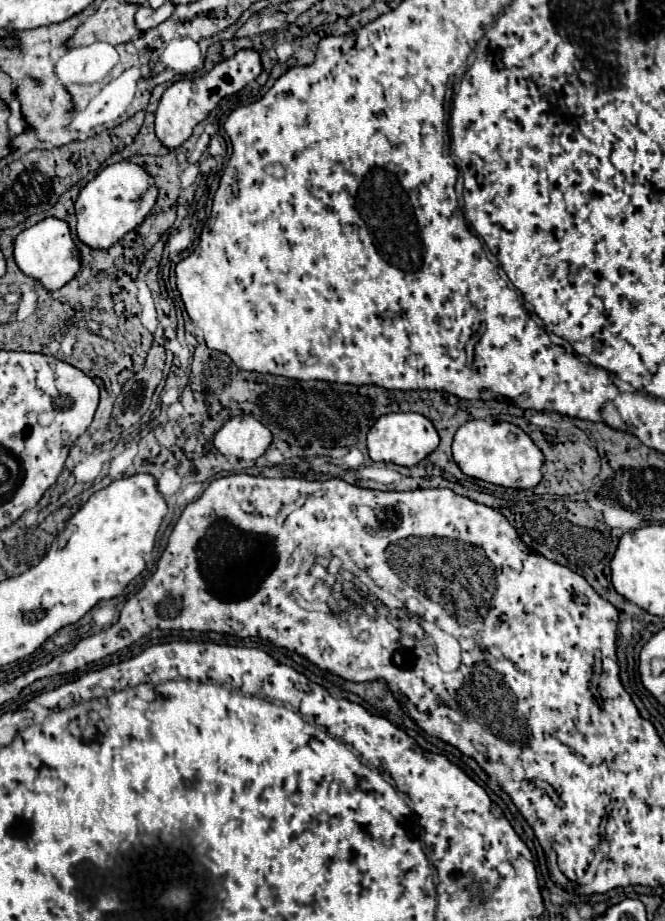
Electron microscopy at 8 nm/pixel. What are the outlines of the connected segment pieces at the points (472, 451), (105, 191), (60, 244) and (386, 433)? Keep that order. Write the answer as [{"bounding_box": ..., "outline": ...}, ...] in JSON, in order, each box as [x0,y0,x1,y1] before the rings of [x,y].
[{"bounding_box":[453,420,543,488],"outline":[[[469,420],[453,438],[453,460],[463,474],[503,488],[535,488],[541,480],[543,454],[517,426],[495,420]]]},{"bounding_box":[77,162,157,250],"outline":[[[119,162],[101,170],[77,196],[77,238],[91,250],[107,250],[117,244],[127,232],[135,230],[153,208],[157,200],[157,188],[153,178],[137,164]]]},{"bounding_box":[15,218,79,290],"outline":[[[45,218],[35,226],[23,230],[15,238],[15,262],[25,276],[41,282],[47,290],[63,288],[79,270],[79,250],[71,238],[67,222]]]},{"bounding_box":[367,412,439,466],"outline":[[[397,412],[381,416],[367,434],[367,450],[373,462],[391,462],[397,466],[415,466],[439,446],[439,434],[431,420],[417,412]]]}]

